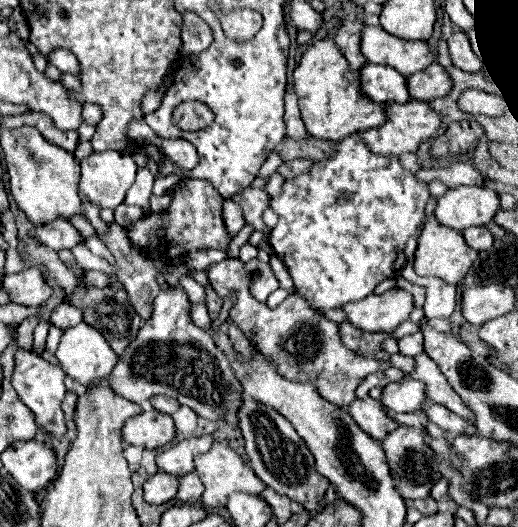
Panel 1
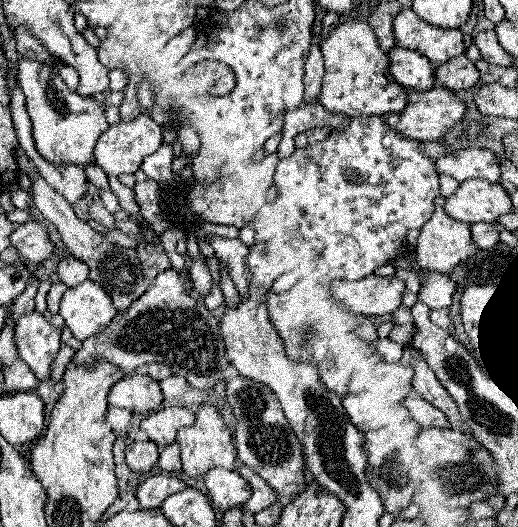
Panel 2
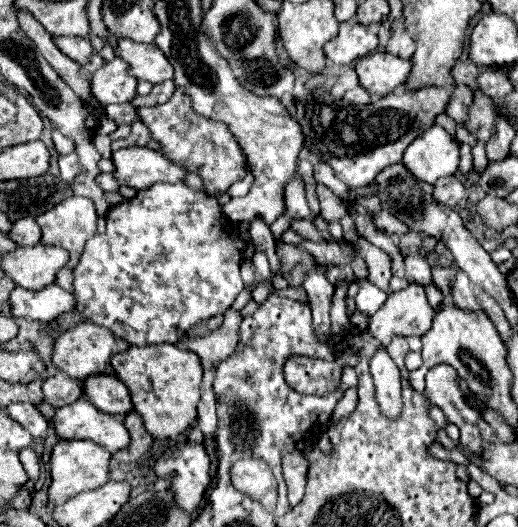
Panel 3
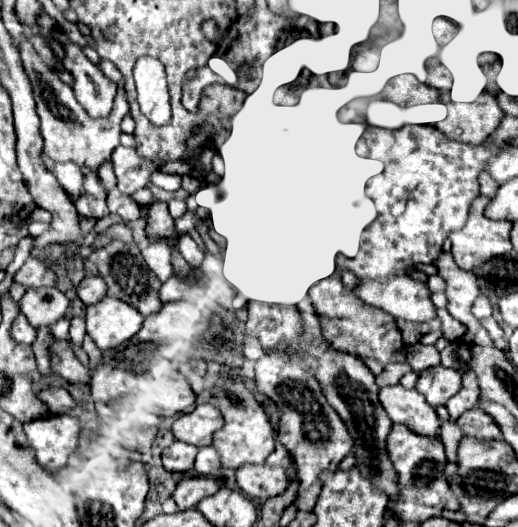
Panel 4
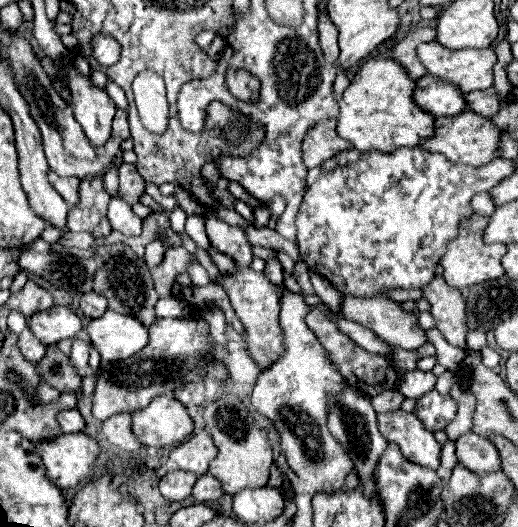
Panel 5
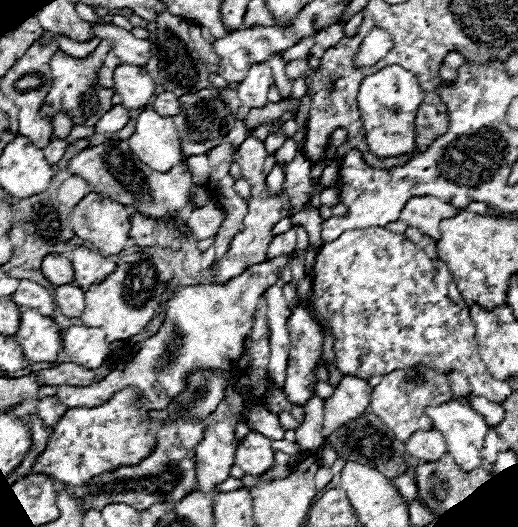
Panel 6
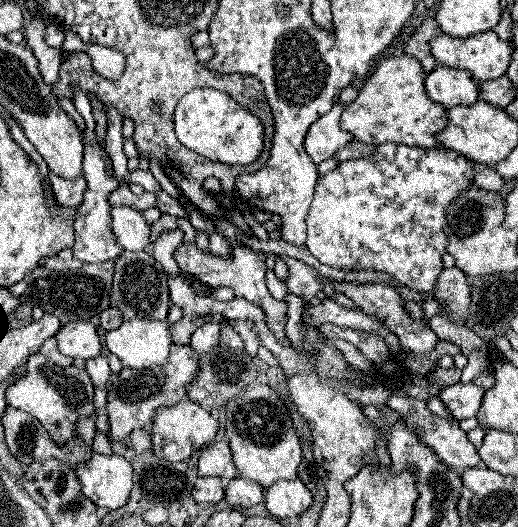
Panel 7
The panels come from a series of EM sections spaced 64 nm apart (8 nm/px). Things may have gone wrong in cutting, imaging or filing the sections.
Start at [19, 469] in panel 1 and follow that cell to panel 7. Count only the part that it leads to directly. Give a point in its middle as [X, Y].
[106, 479]

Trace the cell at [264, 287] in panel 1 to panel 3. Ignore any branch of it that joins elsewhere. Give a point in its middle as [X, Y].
[270, 137]

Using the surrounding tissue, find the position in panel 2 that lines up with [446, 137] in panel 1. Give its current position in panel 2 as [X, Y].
[463, 131]

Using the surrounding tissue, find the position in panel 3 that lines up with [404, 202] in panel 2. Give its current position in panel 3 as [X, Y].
[110, 260]

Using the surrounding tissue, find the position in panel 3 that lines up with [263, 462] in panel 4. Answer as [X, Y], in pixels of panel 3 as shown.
[287, 6]

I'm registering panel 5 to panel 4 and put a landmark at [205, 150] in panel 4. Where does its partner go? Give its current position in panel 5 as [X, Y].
[206, 165]

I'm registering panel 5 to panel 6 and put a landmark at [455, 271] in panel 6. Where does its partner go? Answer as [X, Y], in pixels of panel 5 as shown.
[385, 143]

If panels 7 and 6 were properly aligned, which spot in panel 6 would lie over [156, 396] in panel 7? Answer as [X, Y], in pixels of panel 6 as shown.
[120, 181]

